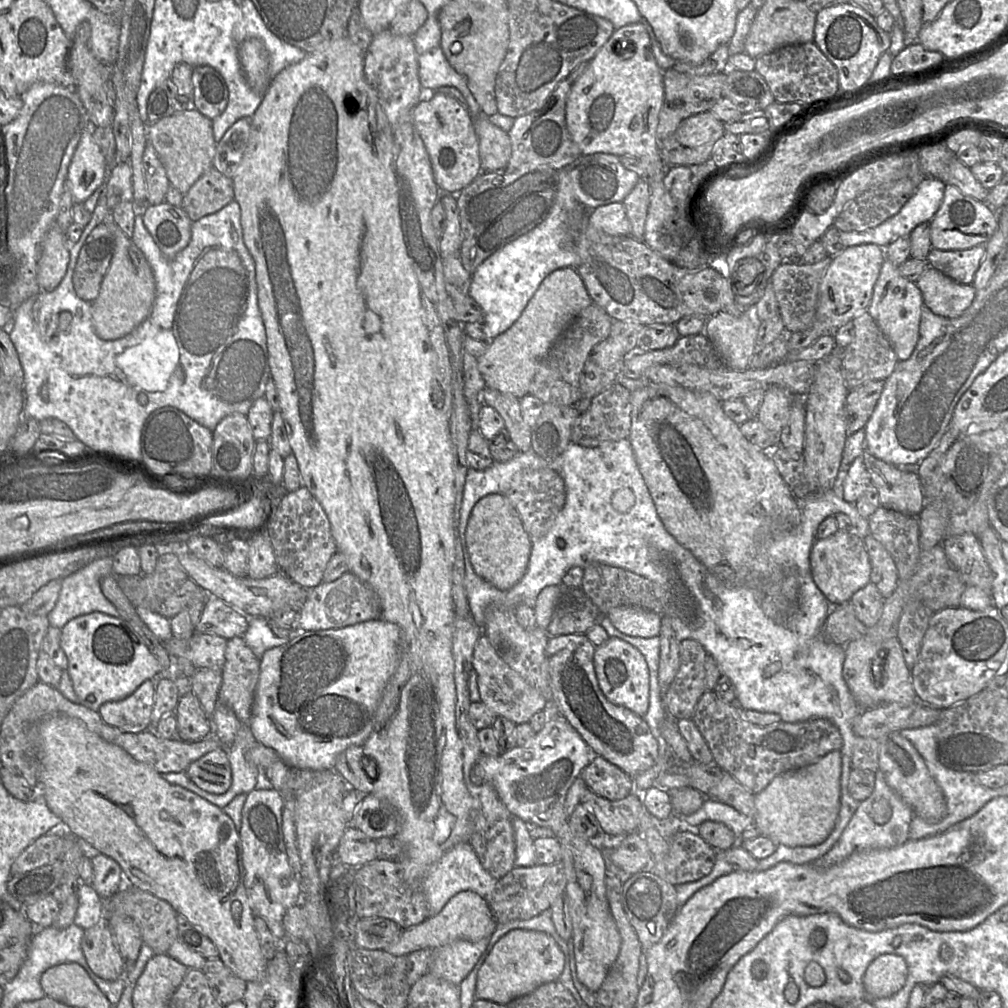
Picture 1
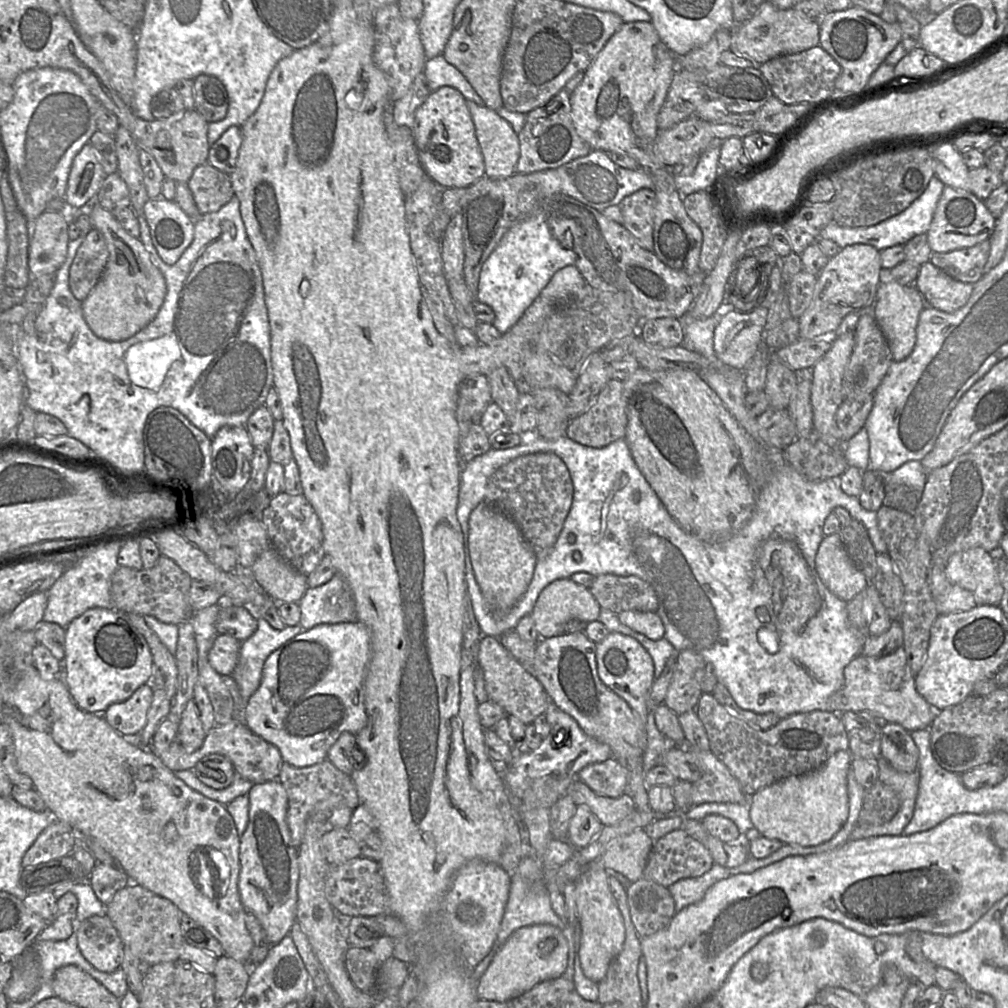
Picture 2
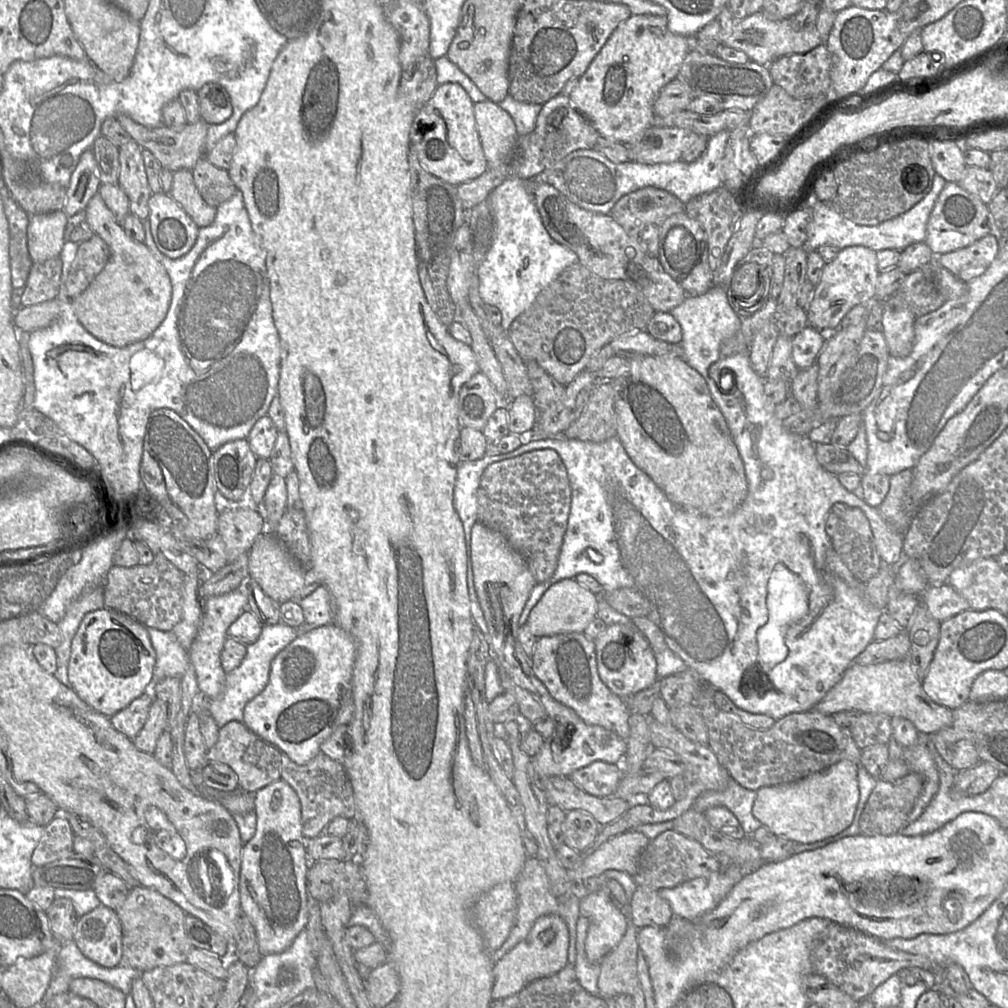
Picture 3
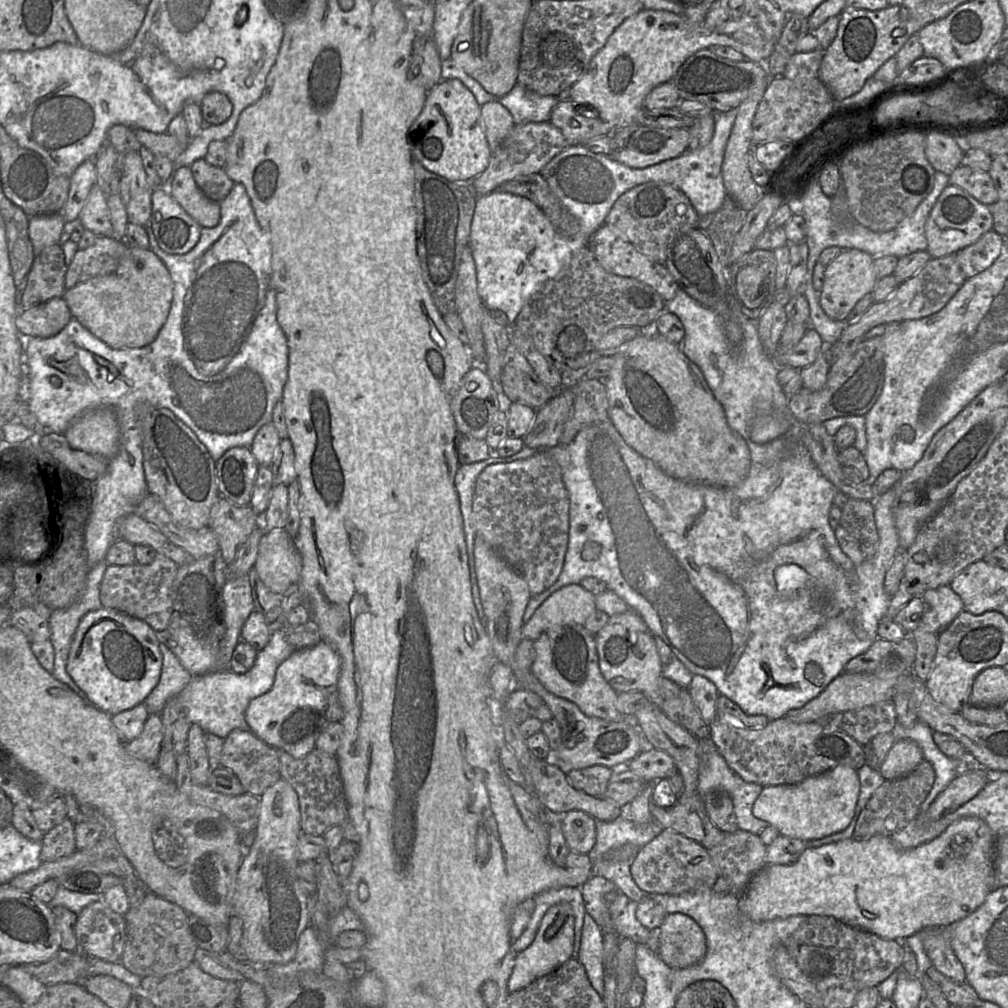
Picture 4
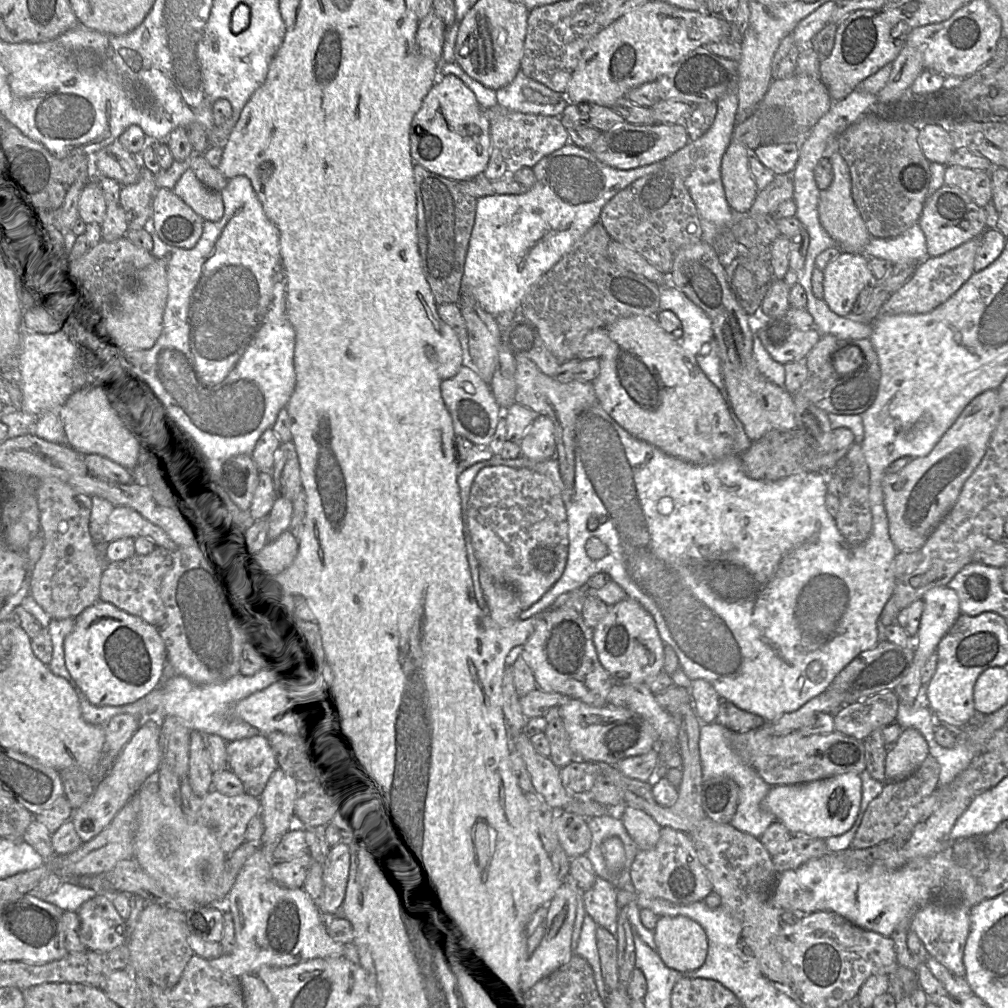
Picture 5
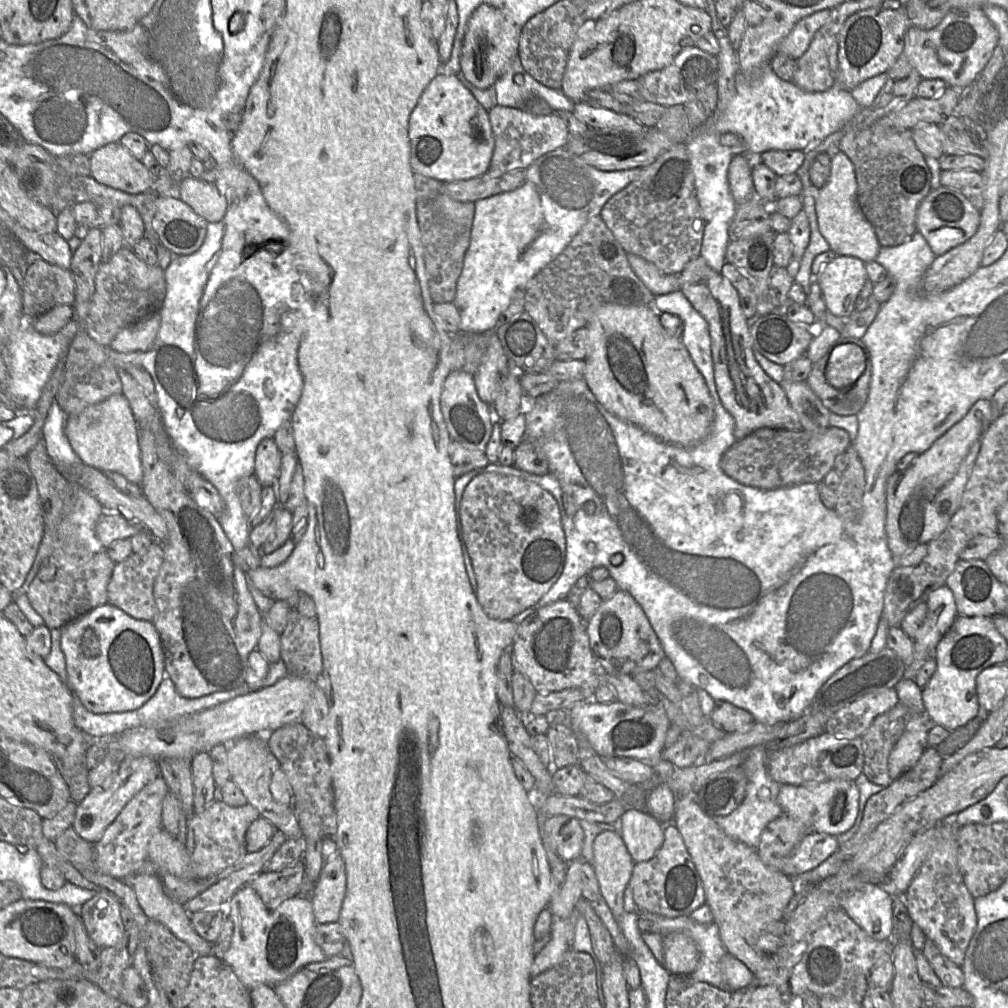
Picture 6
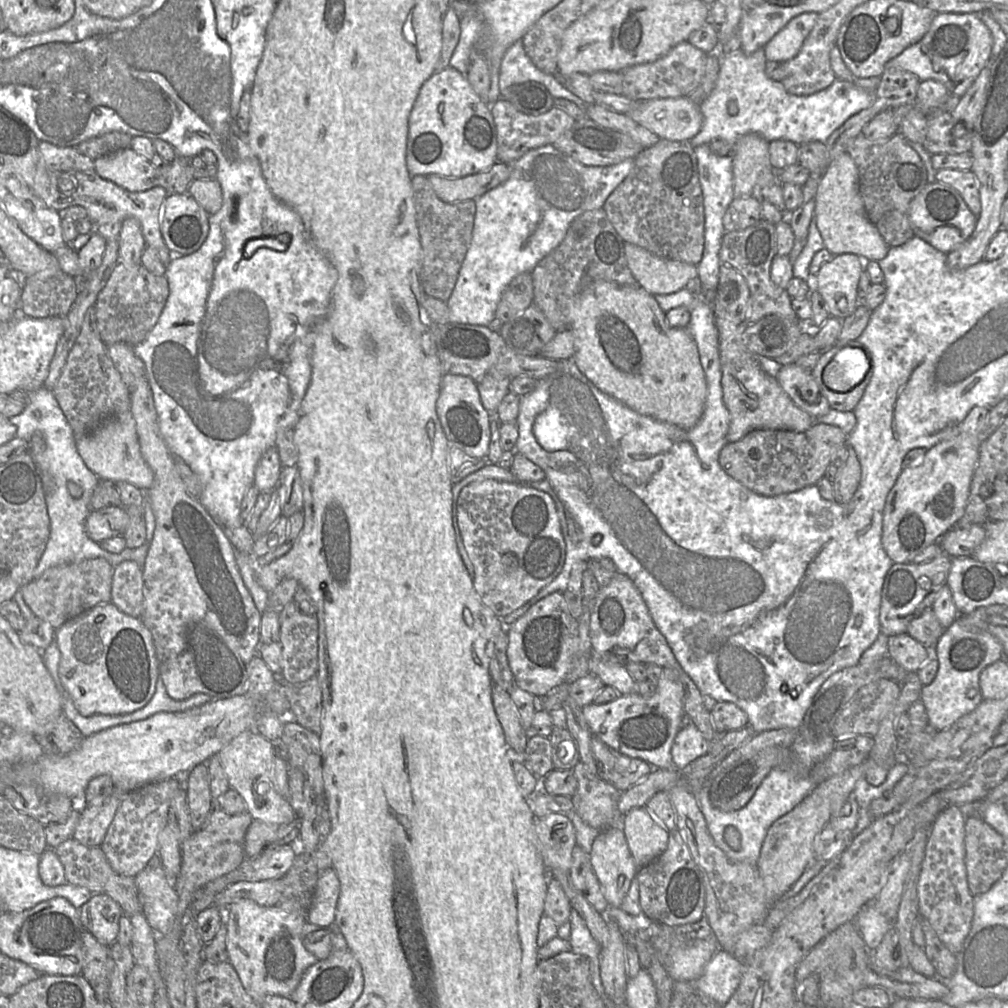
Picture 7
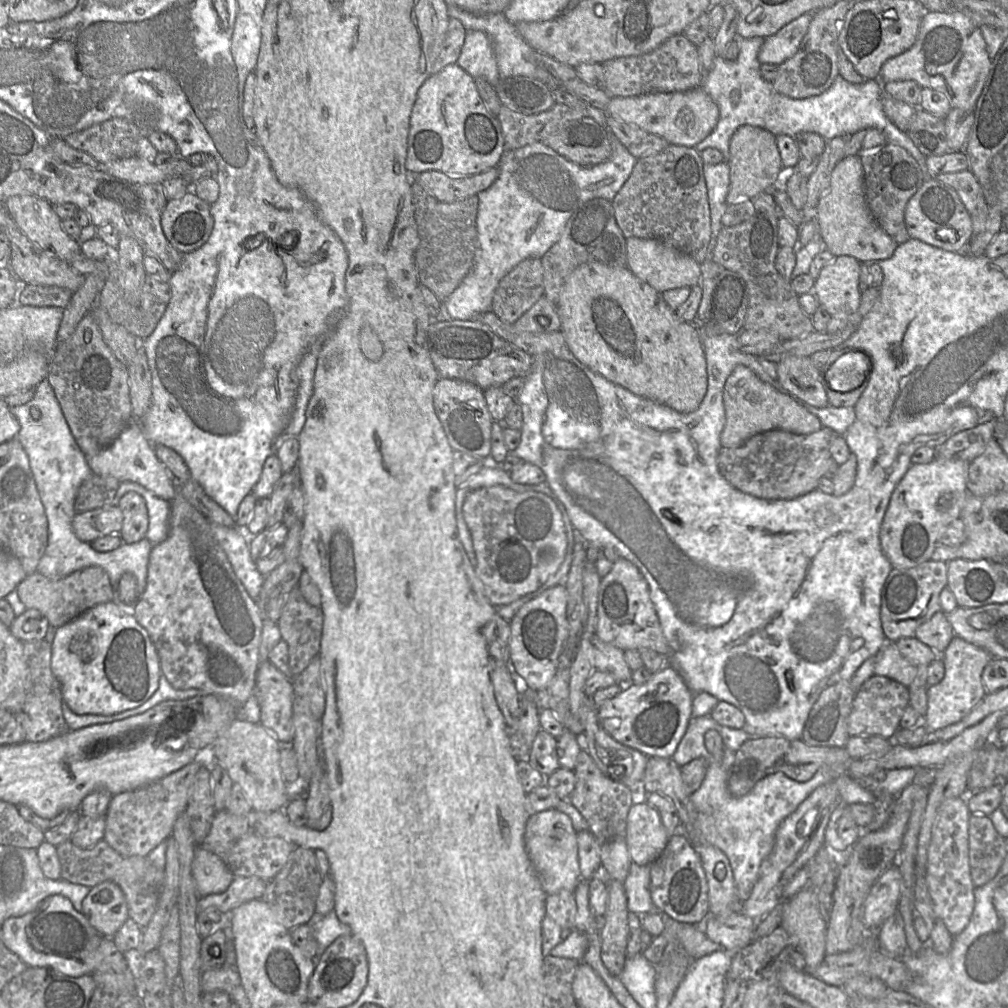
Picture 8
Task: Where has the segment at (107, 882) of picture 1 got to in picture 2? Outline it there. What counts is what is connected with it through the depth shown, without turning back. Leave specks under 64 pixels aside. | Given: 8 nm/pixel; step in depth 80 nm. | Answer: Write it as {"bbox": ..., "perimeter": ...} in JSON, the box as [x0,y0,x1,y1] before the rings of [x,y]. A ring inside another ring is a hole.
{"bbox":[88,863,130,905],"perimeter":[[[96,863],[88,882],[97,898],[104,905],[109,904],[114,895],[130,883],[128,876],[118,865],[103,863]]]}

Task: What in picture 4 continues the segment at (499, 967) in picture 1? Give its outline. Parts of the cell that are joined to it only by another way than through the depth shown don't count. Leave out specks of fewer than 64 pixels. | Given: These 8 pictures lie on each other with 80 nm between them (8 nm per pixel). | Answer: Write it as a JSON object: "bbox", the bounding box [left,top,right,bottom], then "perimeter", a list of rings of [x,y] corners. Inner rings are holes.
{"bbox":[507,902,574,993],"perimeter":[[[567,902],[549,908],[542,918],[534,941],[529,947],[517,953],[513,971],[507,983],[509,993],[527,987],[533,981],[555,971],[571,958],[574,940],[574,914]]]}

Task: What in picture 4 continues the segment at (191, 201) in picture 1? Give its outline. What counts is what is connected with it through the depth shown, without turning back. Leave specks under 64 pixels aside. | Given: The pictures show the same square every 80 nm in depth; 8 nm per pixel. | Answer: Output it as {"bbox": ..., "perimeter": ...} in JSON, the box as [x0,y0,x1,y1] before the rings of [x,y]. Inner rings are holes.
{"bbox":[190,158,234,201],"perimeter":[[[204,158],[196,160],[190,168],[198,187],[213,201],[223,201],[234,186],[223,168],[209,164]]]}

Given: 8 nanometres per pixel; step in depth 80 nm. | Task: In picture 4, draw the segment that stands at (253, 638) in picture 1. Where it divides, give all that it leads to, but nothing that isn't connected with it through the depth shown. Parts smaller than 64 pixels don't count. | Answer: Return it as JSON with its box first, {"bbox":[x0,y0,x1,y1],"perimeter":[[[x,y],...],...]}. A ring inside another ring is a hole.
{"bbox":[177,630,294,739],"perimeter":[[[274,630],[271,633],[268,644],[257,653],[253,667],[245,674],[236,674],[229,669],[212,671],[200,676],[193,676],[185,688],[177,696],[186,720],[191,724],[197,724],[204,733],[217,735],[225,739],[234,729],[250,730],[245,720],[245,710],[251,700],[268,692],[275,680],[276,670],[294,652],[287,642],[284,631]]]}

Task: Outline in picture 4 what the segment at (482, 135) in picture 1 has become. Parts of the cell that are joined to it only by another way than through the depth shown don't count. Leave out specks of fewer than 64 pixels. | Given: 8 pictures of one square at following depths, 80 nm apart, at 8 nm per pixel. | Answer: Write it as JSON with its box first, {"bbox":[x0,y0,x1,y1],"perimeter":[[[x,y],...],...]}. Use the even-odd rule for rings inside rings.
{"bbox":[481,100,515,151],"perimeter":[[[493,100],[481,105],[481,118],[489,147],[494,151],[515,126],[513,117],[498,100]]]}

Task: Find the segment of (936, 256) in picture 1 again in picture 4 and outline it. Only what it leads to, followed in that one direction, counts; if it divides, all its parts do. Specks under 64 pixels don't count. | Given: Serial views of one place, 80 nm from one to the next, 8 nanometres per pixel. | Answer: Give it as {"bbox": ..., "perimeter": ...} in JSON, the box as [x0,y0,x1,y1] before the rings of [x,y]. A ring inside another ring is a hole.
{"bbox":[956,229,1003,278],"perimeter":[[[994,229],[983,234],[975,243],[956,253],[966,278],[971,278],[989,268],[1001,253],[1003,236]]]}

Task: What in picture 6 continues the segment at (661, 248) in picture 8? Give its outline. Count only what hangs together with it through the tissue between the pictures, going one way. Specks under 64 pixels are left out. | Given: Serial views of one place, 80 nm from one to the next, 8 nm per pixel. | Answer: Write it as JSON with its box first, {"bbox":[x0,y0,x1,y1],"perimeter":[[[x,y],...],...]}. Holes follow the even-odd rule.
{"bbox":[627,253,680,295],"perimeter":[[[627,253],[630,266],[645,286],[655,295],[664,295],[680,289],[678,274],[664,274],[644,258]]]}

